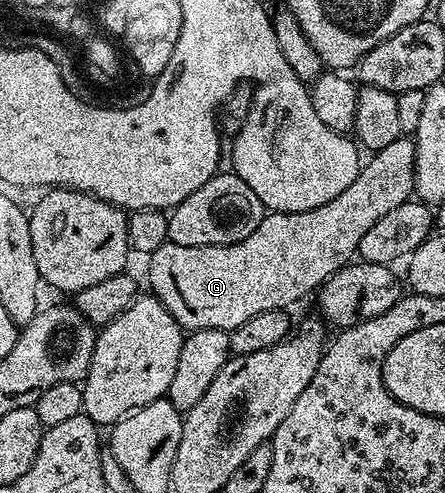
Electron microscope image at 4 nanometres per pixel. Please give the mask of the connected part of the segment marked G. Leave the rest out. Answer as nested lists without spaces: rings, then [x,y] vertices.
[[[402,138],[391,142],[391,146],[383,146],[383,150],[374,152],[368,157],[370,159],[369,165],[366,163],[360,169],[358,177],[355,178],[351,186],[348,186],[347,190],[343,190],[338,197],[332,198],[331,201],[324,203],[317,209],[303,210],[301,213],[270,211],[263,218],[263,222],[259,222],[259,226],[255,226],[255,230],[251,234],[247,234],[247,238],[243,238],[243,242],[220,244],[219,246],[203,246],[202,248],[199,246],[179,246],[172,242],[159,246],[159,250],[155,250],[147,260],[147,264],[149,264],[149,284],[153,287],[150,288],[152,295],[160,300],[161,305],[177,319],[178,324],[185,330],[195,328],[224,328],[232,330],[243,326],[243,322],[247,322],[247,318],[255,318],[255,314],[263,314],[263,310],[288,309],[290,307],[289,304],[303,299],[308,292],[310,294],[316,293],[327,278],[331,278],[338,270],[350,263],[358,255],[357,247],[363,238],[363,234],[367,234],[367,230],[371,230],[371,226],[375,226],[375,222],[379,222],[379,218],[383,218],[383,214],[395,210],[395,206],[399,206],[403,201],[410,199],[414,195],[413,171],[415,170],[415,148],[416,143],[409,138]]]

